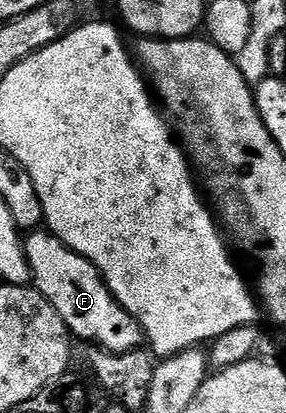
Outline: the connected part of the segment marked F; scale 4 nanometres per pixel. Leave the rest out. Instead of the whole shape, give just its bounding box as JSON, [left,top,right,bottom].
[24,228,143,352]

